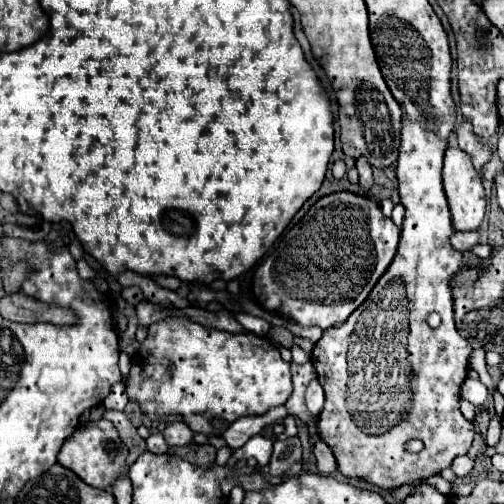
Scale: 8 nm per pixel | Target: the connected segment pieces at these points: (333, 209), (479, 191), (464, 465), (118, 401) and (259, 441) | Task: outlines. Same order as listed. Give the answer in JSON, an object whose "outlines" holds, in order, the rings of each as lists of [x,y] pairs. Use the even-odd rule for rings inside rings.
{"outlines":[[[[351,192],[323,196],[277,240],[273,252],[257,266],[254,295],[269,312],[291,316],[301,326],[339,326],[365,302],[389,268],[397,244],[399,228],[383,216],[375,200]]],[[[447,148],[445,152],[445,168],[443,168],[443,190],[447,196],[447,204],[451,208],[451,224],[455,232],[473,232],[481,226],[485,216],[485,190],[483,180],[477,176],[471,158],[459,148]]],[[[459,456],[459,458],[455,458],[453,464],[451,464],[451,470],[455,472],[457,478],[467,476],[467,474],[471,472],[471,468],[473,468],[473,460],[467,458],[467,456]]],[[[117,382],[117,384],[111,388],[111,394],[105,398],[103,404],[105,404],[107,410],[123,410],[125,404],[127,404],[125,384],[123,384],[123,382]]],[[[257,434],[243,448],[235,450],[233,458],[235,460],[255,460],[257,466],[267,466],[271,458],[271,450],[273,450],[273,442],[265,438],[263,434]]]]}

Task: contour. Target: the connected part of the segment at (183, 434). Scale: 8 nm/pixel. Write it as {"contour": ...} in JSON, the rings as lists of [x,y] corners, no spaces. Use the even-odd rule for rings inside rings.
{"contour":[[[183,422],[167,424],[167,428],[163,430],[163,436],[165,436],[165,440],[167,440],[169,446],[185,446],[185,444],[193,442],[193,432]]]}

